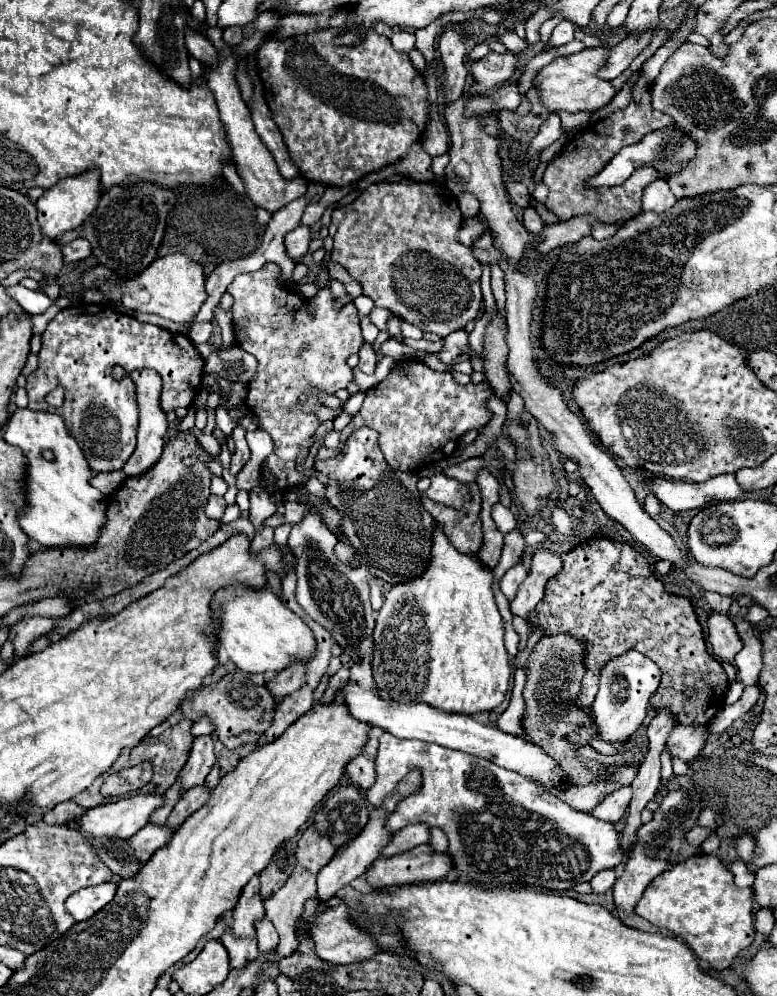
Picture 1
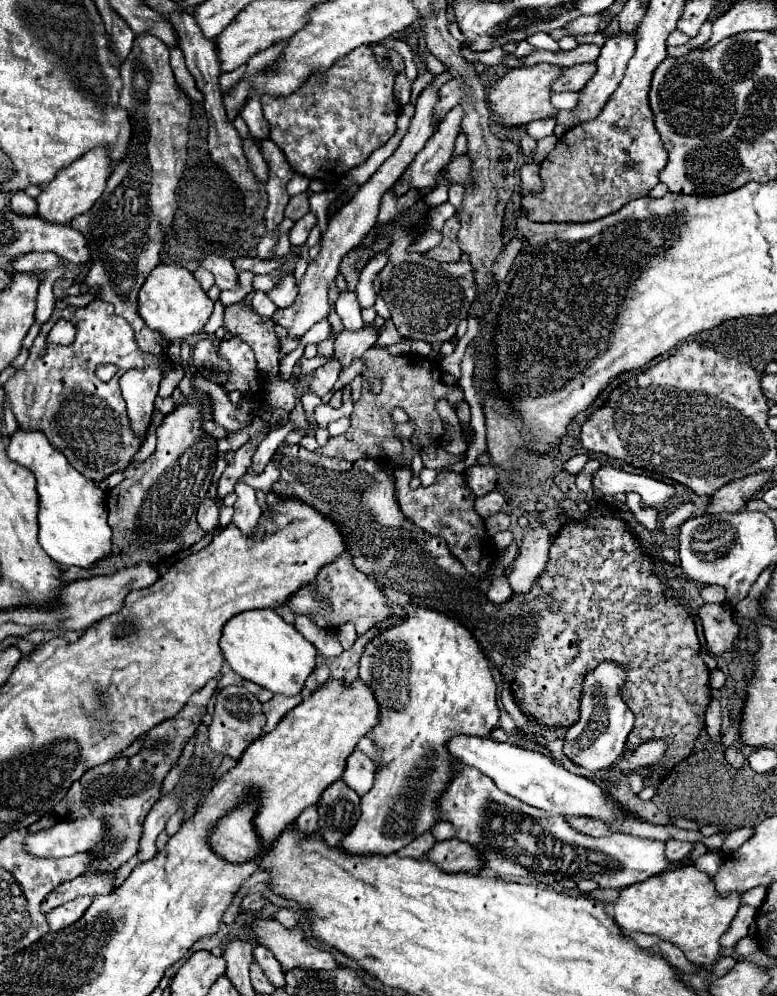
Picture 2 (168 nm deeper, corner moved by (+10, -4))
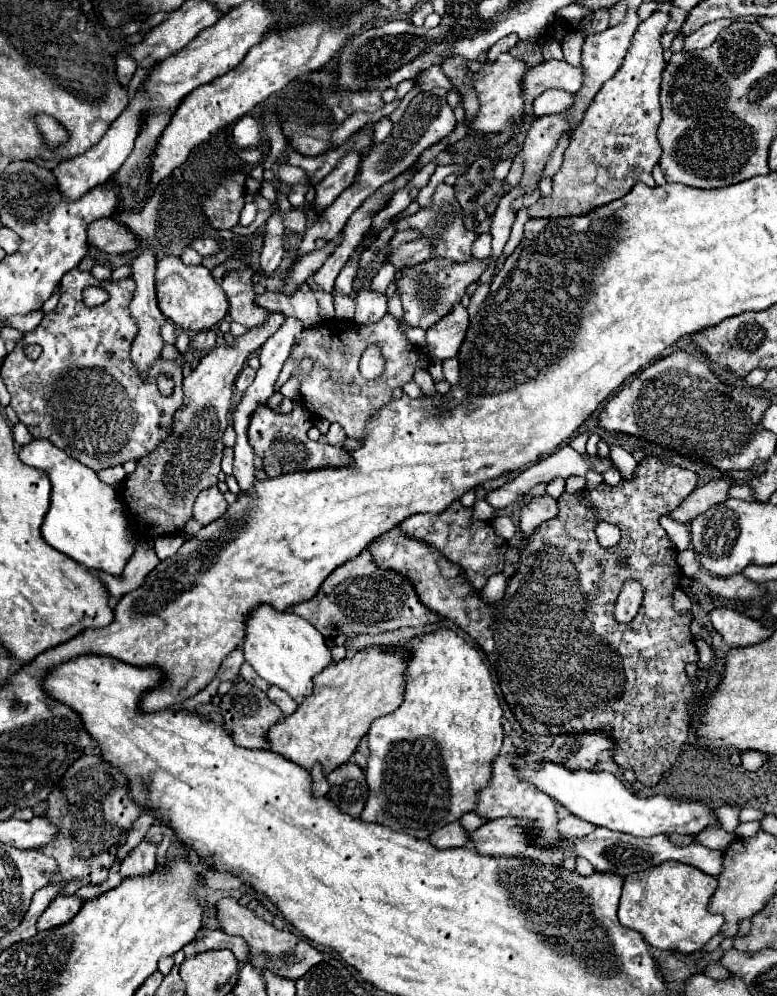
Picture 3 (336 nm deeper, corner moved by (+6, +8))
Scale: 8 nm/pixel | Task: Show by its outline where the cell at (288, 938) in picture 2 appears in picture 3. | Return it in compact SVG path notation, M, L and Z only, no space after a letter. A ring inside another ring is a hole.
M221 898L217 902L217 922L223 932L233 934L233 936L241 936L247 942L249 964L259 974L263 974L265 970L271 970L273 974L277 974L281 978L299 980L309 968L313 968L315 964L319 964L323 960L323 954L319 950L315 950L307 940L291 934L289 930L273 928L273 924L263 922L251 910L247 910L245 906L239 906L237 900L233 900L233 898Z

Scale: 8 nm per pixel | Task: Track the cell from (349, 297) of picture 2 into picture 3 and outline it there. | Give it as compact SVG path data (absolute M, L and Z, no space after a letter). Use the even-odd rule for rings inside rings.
M333 294L333 304L335 304L335 318L337 320L351 320L353 318L355 300L351 296Z

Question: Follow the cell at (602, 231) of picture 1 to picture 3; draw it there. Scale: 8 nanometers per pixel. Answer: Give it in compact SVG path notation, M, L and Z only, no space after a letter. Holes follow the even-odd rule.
M549 60L539 66L533 66L525 72L521 94L525 100L525 114L534 116L533 100L547 88L565 88L567 92L577 92L583 82L583 70L567 64L565 60Z

